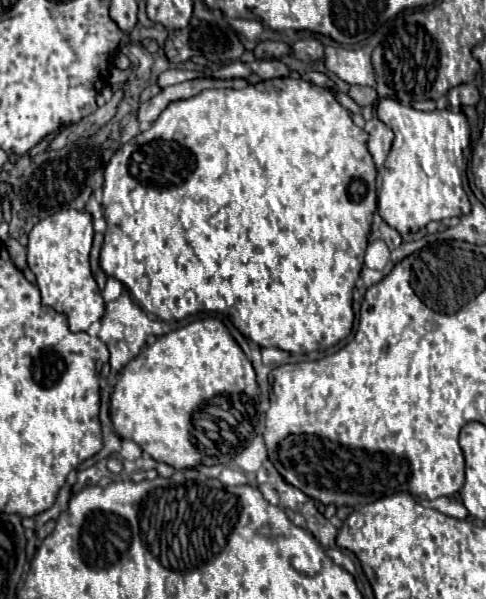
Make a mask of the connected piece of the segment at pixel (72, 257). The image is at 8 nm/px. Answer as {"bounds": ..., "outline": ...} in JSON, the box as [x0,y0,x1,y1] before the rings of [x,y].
{"bounds":[27,210,105,332],"outline":[[[61,210],[37,222],[29,232],[27,262],[37,276],[41,298],[47,306],[67,316],[71,332],[87,330],[91,322],[99,320],[105,312],[103,296],[89,268],[89,252],[93,244],[93,218],[89,212]]]}

